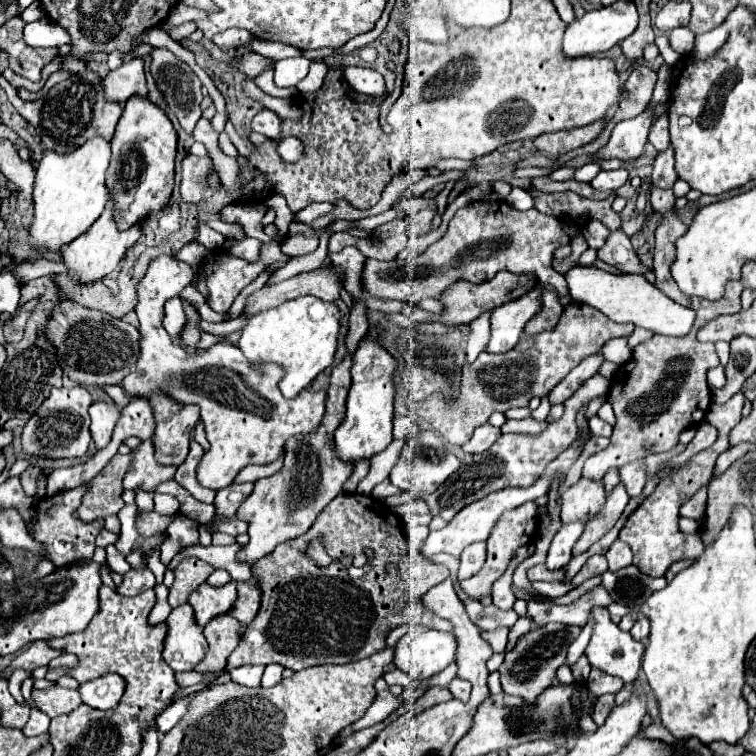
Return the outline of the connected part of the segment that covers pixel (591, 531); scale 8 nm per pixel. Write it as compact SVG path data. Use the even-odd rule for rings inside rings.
M618 483L612 489L612 495L606 497L606 503L600 509L600 513L594 515L594 519L586 523L586 529L584 529L582 537L576 541L576 547L572 549L572 555L584 553L592 543L596 543L600 537L604 537L614 527L614 523L620 519L620 515L624 511L624 507L628 505L628 501L630 501L630 497L624 491L624 485Z

